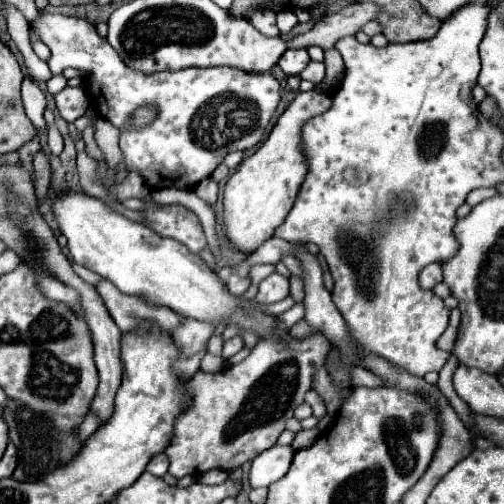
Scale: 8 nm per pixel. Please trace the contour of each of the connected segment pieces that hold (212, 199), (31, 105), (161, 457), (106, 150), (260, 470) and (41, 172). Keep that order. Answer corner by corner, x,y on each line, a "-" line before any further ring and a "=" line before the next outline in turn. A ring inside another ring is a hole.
212,177
204,179
202,183
198,183
198,187
194,187
194,193
212,205
212,203
216,203
216,197
218,197
218,183
=
28,77
22,83
22,103
24,103
24,111
26,111
28,119
32,121
32,125
38,131
44,131
46,123
44,123
42,113
44,113
44,107
46,107
46,99
44,99
42,89
=
158,453
150,459
150,463
146,465
146,471
156,475
156,477
162,477
166,471
168,471
168,457
164,453
=
98,117
98,123
96,123
94,129
96,129
94,131
96,145
104,153
108,167
116,167
122,161
122,153
120,153
120,147
118,147
120,131
114,125
110,125
110,121
106,121
104,117
=
274,445
262,451
250,469
250,485
252,487
268,487
278,481
290,467
294,457
294,449
290,445
=
38,151
34,157
34,187
36,187
36,199
44,201
50,189
50,159
48,153

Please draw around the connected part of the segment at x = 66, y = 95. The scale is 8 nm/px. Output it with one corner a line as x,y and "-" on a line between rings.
64,87
56,97
56,109
68,123
82,117
88,109
88,97
82,87

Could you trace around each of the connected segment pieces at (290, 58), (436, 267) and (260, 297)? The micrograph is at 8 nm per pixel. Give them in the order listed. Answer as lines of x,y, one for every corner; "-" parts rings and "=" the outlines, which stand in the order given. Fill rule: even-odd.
288,49
278,61
282,71
288,75
298,75
308,63
310,63
310,55
306,49
=
430,263
428,267
422,269
418,281
424,289
432,289
436,283
442,281
442,265
440,263
=
272,273
270,277
266,277
260,283
256,301
258,303
276,303
276,301
284,299
286,295
288,295
288,279
282,277
280,273

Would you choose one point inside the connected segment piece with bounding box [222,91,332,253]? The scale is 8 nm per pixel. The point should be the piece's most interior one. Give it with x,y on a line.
259,194

